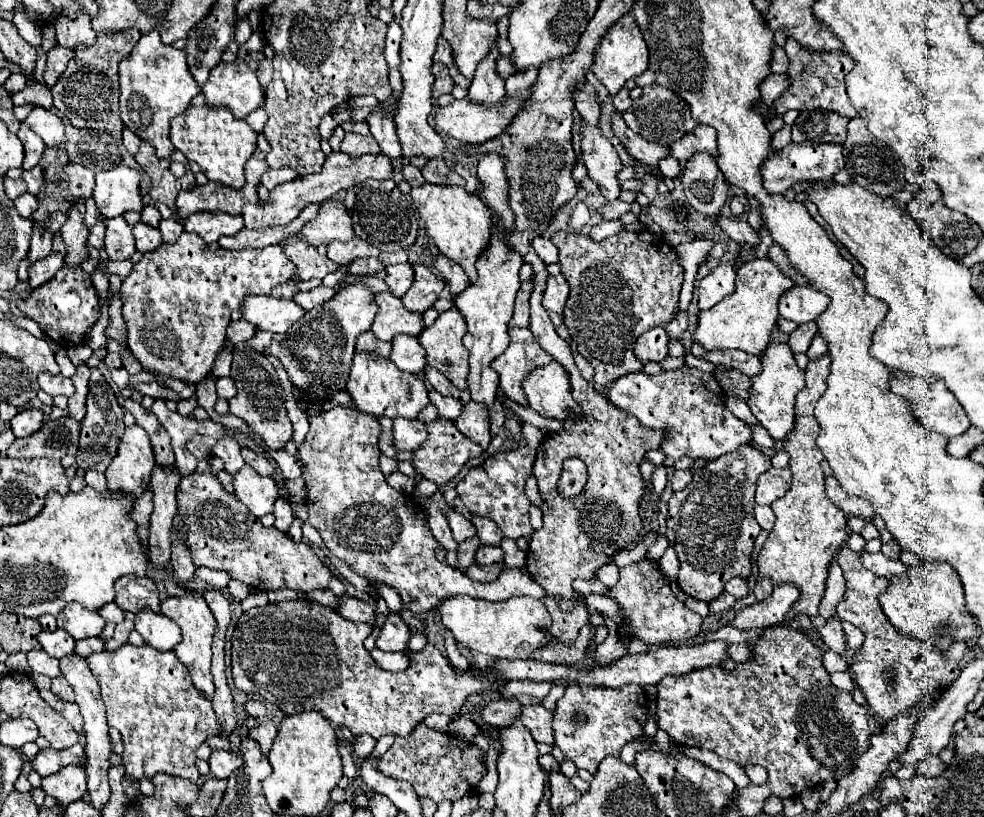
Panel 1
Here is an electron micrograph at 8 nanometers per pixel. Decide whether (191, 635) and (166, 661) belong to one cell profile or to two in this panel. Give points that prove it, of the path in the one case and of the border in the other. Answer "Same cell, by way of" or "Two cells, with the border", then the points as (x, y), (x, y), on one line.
Two cells, with the border (174, 651), (180, 662), (183, 662), (188, 667), (192, 682), (197, 691), (203, 692), (203, 695), (206, 695), (206, 698), (212, 701)

